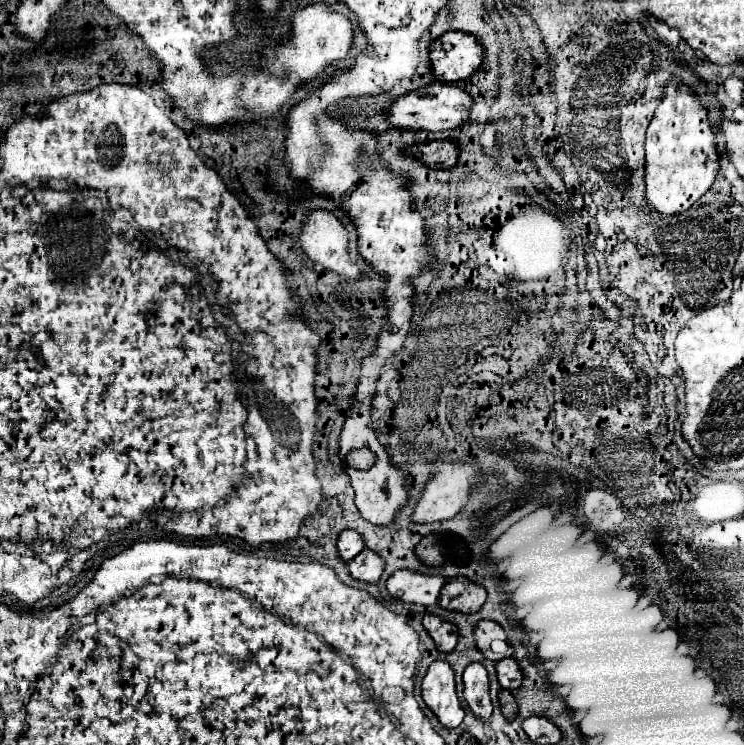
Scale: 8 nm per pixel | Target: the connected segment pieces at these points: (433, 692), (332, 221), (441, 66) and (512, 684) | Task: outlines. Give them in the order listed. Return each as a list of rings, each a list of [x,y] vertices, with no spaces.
[[[437,660],[429,666],[421,682],[421,696],[445,728],[455,728],[463,722],[465,712],[455,694],[455,674],[445,660]]]
[[[313,210],[301,230],[301,246],[305,254],[347,278],[359,278],[361,266],[347,258],[347,230],[327,210]]]
[[[445,32],[429,46],[431,72],[441,84],[469,78],[483,60],[483,46],[471,34]]]
[[[505,658],[501,662],[497,662],[497,680],[501,684],[501,688],[505,690],[515,690],[521,686],[523,682],[523,672],[519,670],[517,662],[513,658]]]

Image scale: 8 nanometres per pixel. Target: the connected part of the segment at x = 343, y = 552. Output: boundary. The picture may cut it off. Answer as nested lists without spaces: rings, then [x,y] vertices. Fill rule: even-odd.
[[[343,530],[337,538],[337,554],[343,562],[353,560],[363,548],[365,544],[361,544],[361,536],[357,536],[357,532],[353,530]]]

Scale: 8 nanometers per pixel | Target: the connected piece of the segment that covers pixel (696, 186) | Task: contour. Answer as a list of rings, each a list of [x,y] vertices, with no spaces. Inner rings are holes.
[[[671,80],[665,92],[665,98],[659,102],[655,116],[647,128],[645,142],[645,202],[659,212],[661,216],[675,216],[689,210],[715,182],[719,172],[719,154],[715,150],[715,132],[707,122],[707,110],[701,106],[695,94],[689,88],[681,86],[677,80]]]

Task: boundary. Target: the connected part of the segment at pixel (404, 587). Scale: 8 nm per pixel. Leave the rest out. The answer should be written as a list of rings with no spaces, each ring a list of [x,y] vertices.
[[[393,572],[387,580],[387,592],[391,598],[399,598],[401,602],[431,606],[437,604],[437,596],[445,586],[443,576],[423,576],[415,572]]]

